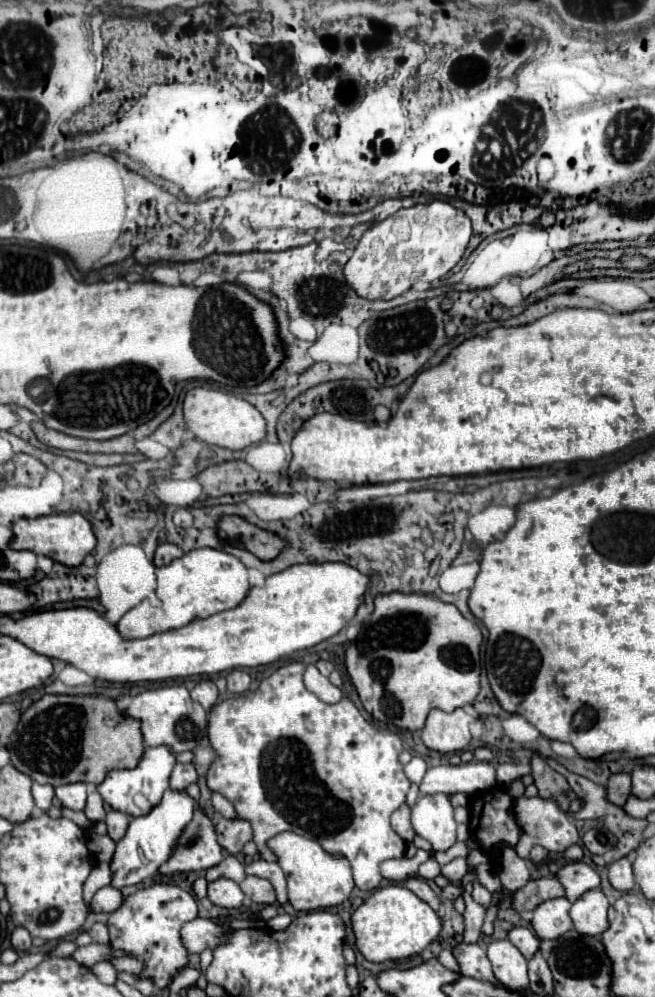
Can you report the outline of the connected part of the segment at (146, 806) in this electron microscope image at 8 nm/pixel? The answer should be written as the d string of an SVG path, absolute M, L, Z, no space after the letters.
M168 746L146 748L144 756L140 758L140 764L136 768L108 772L104 782L96 786L96 792L114 810L120 810L120 812L130 814L130 816L148 814L160 802L164 790L168 788L168 778L170 778L170 772L172 772L174 764L176 764L176 754Z

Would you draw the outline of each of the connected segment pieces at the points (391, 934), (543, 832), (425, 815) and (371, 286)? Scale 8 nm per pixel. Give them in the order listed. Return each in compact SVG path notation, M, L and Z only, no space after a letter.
M390 884L374 890L352 912L352 932L356 938L356 950L368 962L402 960L420 954L440 934L440 928L442 922L438 914L402 884Z
M516 798L514 800L514 806L512 806L512 812L516 816L516 822L518 826L522 828L522 836L520 836L520 844L516 846L516 854L520 858L528 858L530 854L530 848L540 844L544 846L548 852L564 852L566 848L578 844L578 832L576 832L576 826L568 820L568 816L564 816L564 812L558 808L558 804L550 798Z
M422 796L412 806L412 826L418 836L432 844L436 852L448 850L456 842L456 821L448 796Z
M448 202L414 204L398 210L394 216L372 224L360 238L350 260L344 266L346 284L366 300L392 300L418 280L434 282L444 278L464 256L472 234L468 216Z

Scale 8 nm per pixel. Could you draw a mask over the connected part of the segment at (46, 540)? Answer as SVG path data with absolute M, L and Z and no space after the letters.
M48 514L38 518L24 518L12 524L12 548L30 550L34 554L44 554L54 562L66 566L80 566L84 556L96 546L96 536L92 534L90 522L82 514Z

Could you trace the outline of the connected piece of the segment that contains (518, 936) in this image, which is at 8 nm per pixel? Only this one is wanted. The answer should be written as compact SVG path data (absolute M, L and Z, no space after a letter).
M522 926L520 928L512 928L508 932L508 940L522 952L522 956L526 960L530 960L538 952L538 948L540 948L540 938L532 930L522 928Z

